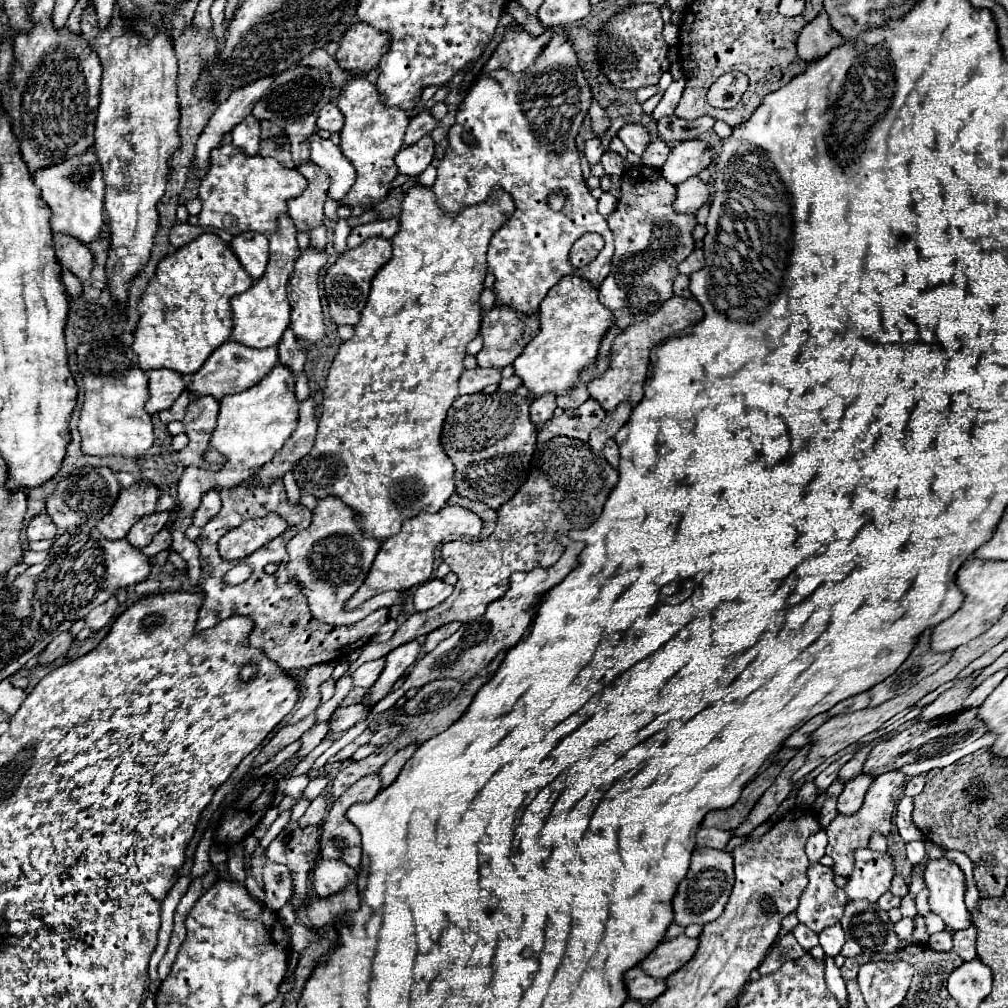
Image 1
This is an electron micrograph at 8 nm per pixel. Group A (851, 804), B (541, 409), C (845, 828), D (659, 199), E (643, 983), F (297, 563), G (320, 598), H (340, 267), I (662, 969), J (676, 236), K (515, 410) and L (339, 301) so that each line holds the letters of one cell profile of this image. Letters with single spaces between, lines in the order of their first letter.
A
B
C
D J
E
F G
H L
I
K

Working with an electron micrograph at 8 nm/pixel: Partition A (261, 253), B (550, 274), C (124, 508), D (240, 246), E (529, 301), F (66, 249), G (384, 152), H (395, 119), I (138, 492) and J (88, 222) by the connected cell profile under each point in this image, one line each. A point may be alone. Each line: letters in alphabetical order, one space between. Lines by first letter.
A D
B E
C I
F
G H
J

